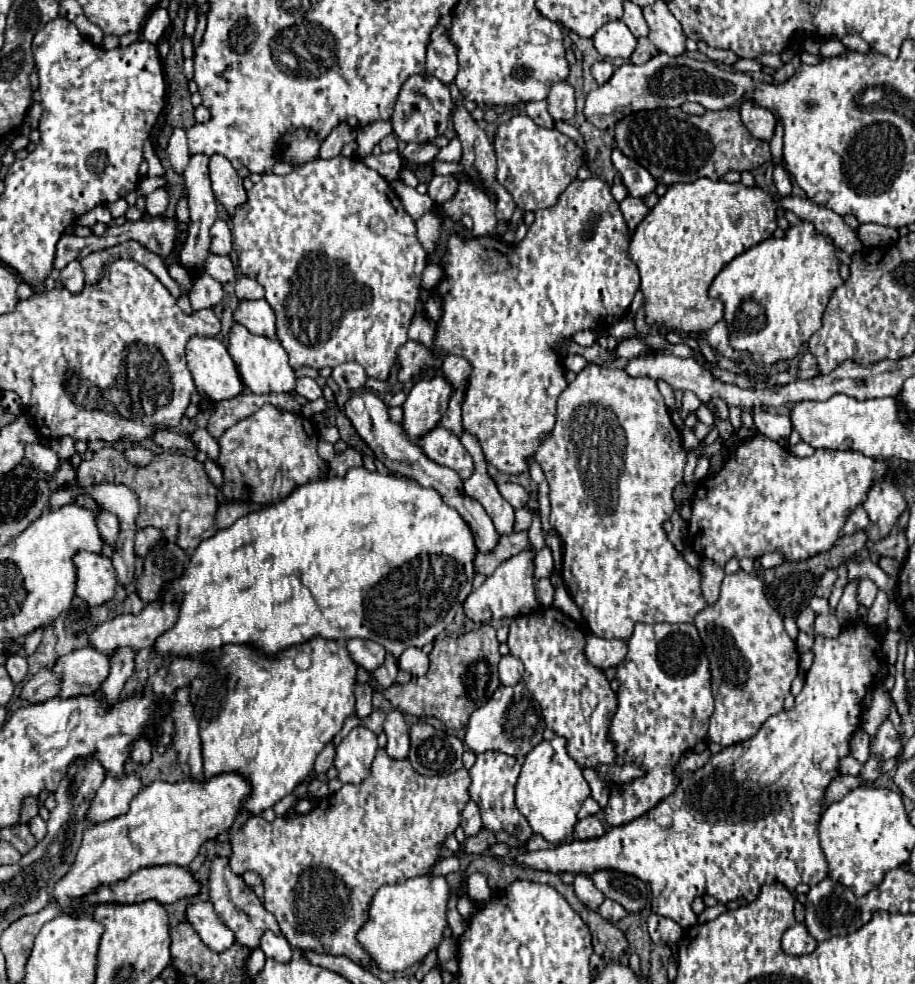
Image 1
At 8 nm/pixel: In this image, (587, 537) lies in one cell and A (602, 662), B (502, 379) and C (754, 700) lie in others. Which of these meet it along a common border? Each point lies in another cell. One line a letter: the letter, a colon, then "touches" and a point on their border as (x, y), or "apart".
A: touches (605, 637)
B: touches (555, 418)
C: touches (699, 613)

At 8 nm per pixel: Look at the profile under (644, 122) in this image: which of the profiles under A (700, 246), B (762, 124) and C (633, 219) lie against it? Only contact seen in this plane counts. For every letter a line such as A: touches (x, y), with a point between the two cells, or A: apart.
A: touches (696, 179)
B: touches (748, 130)
C: apart

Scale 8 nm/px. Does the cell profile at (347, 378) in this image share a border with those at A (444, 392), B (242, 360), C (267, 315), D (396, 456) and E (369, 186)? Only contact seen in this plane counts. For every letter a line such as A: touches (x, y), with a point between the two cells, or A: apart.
A: apart
B: apart
C: apart
D: touches (355, 391)
E: touches (356, 363)

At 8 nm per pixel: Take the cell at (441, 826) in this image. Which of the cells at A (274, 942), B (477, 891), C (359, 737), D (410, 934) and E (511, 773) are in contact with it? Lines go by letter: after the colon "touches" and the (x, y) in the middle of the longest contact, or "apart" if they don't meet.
A: touches (289, 943)
B: apart
C: touches (367, 775)
D: touches (366, 914)
E: touches (469, 785)

